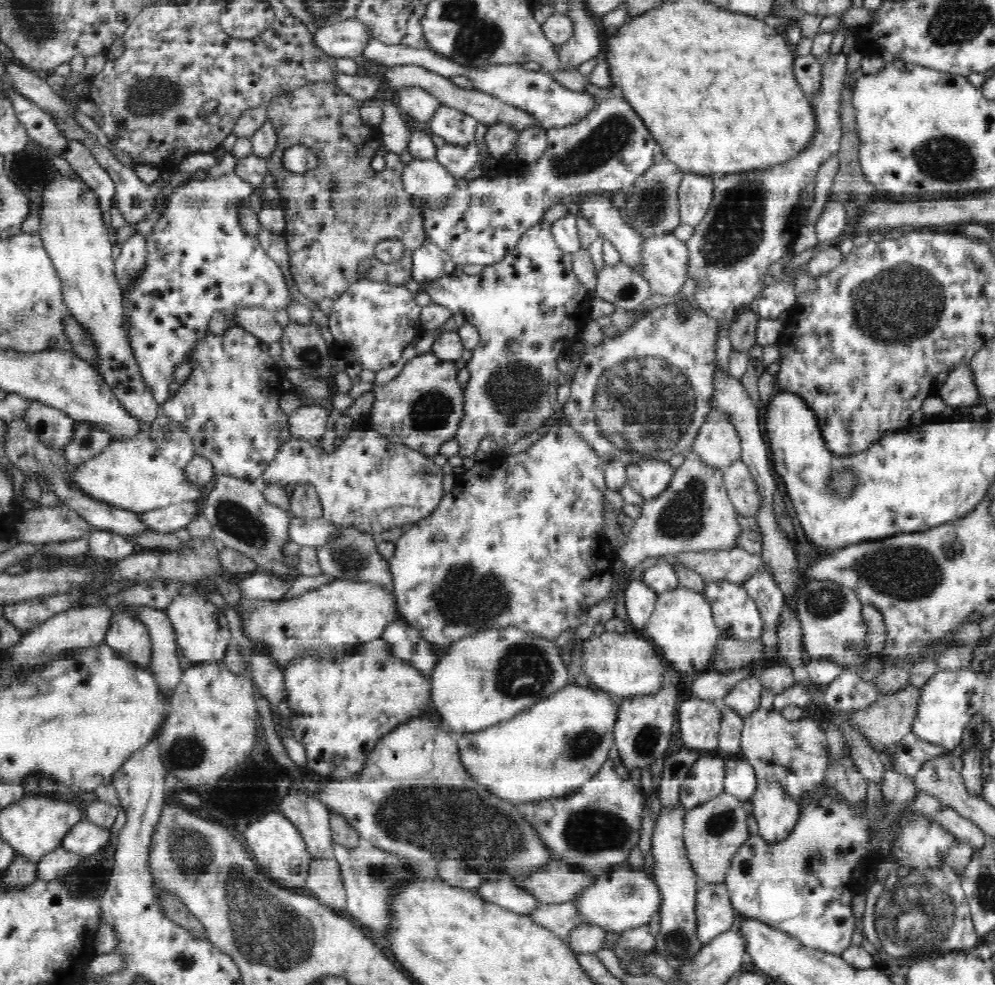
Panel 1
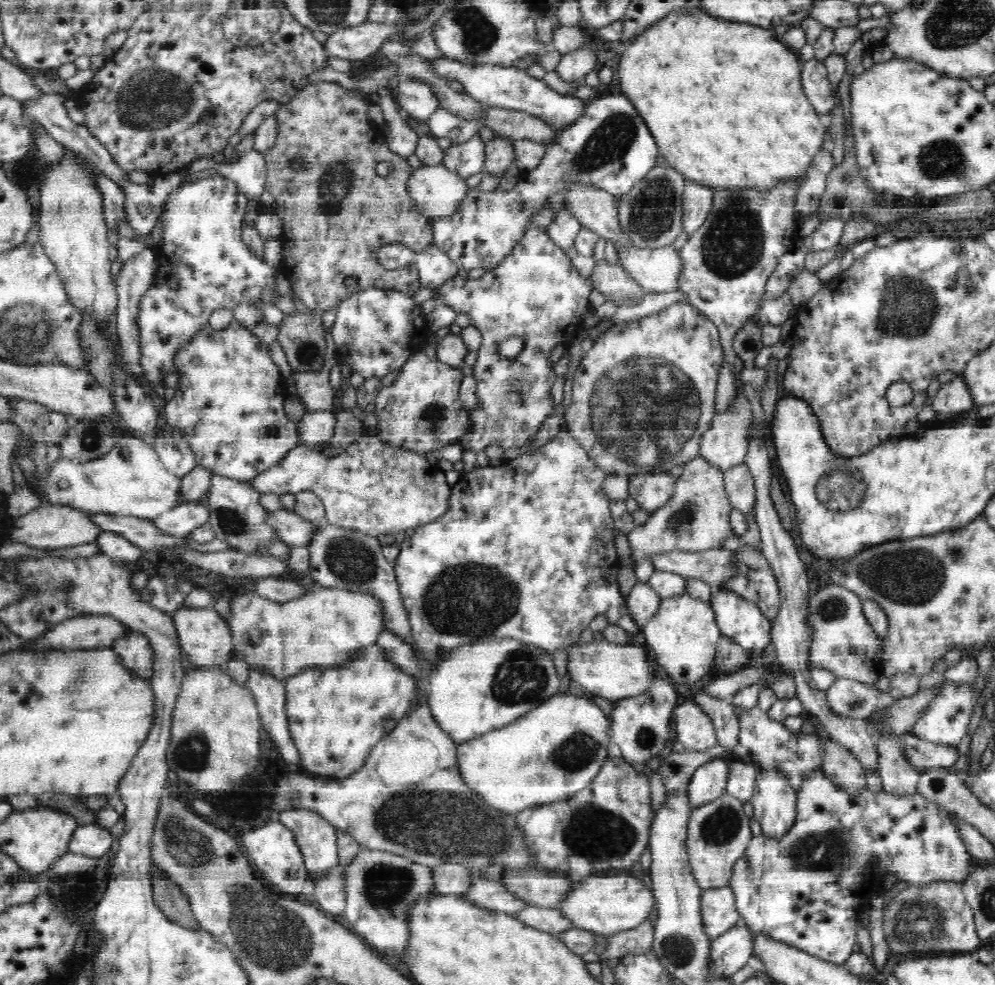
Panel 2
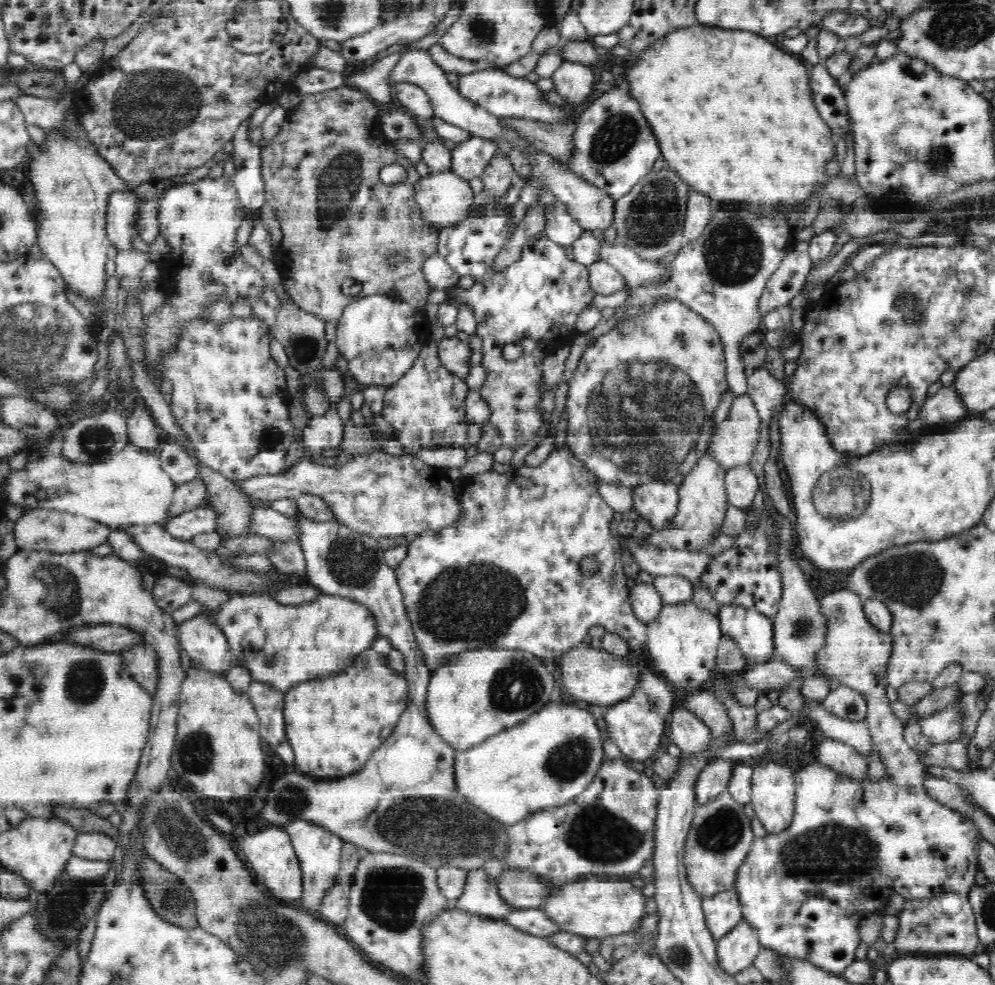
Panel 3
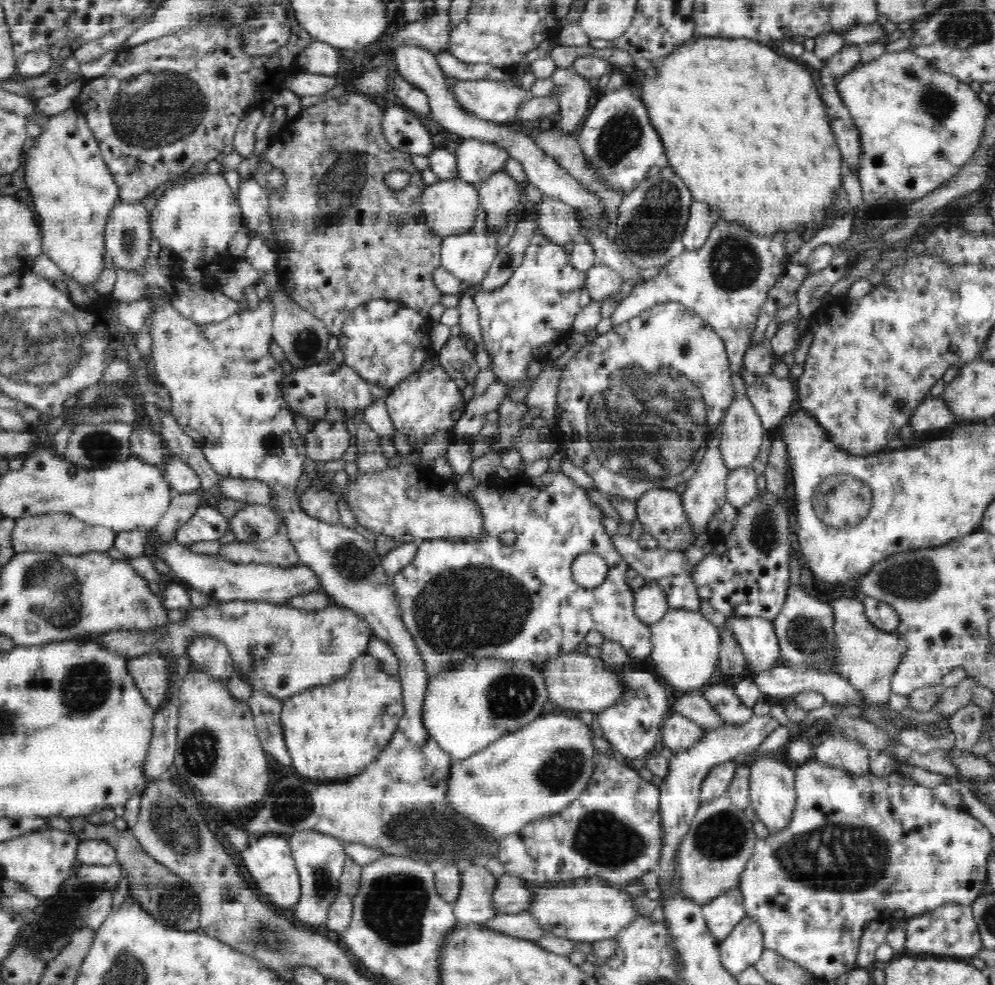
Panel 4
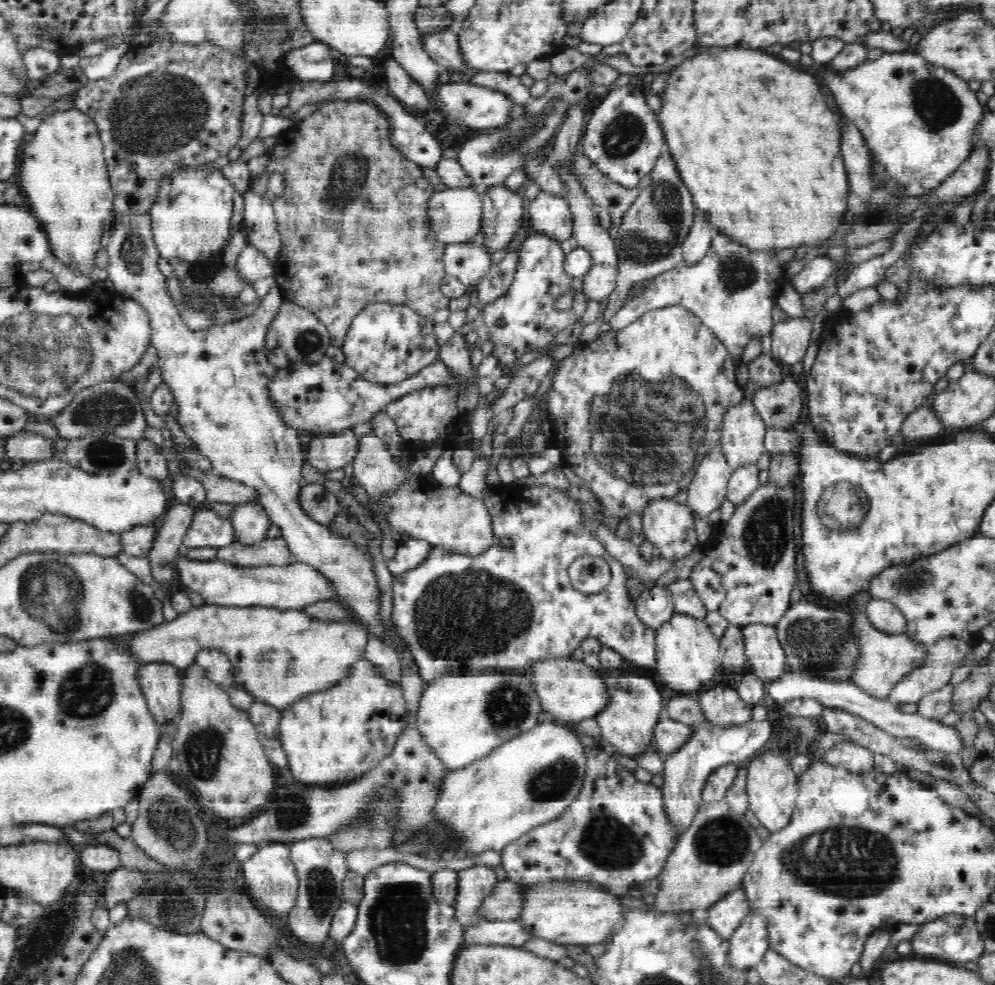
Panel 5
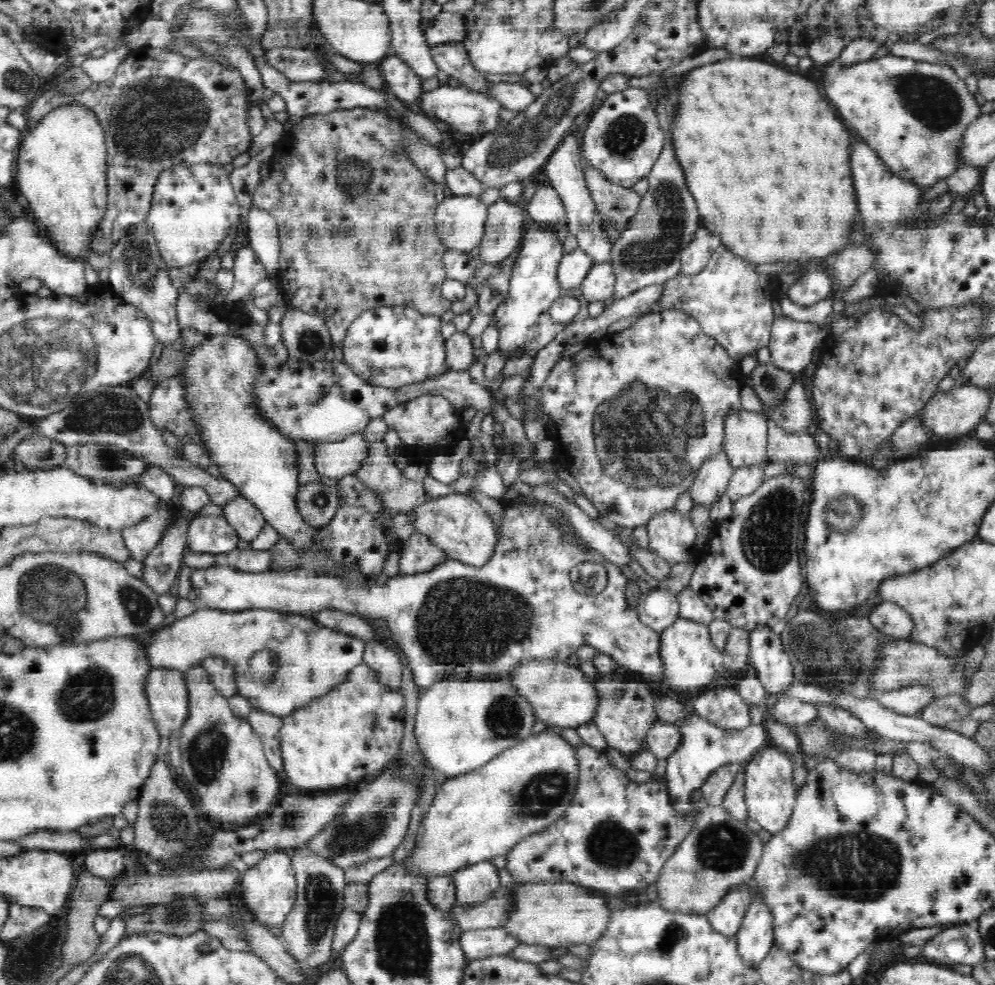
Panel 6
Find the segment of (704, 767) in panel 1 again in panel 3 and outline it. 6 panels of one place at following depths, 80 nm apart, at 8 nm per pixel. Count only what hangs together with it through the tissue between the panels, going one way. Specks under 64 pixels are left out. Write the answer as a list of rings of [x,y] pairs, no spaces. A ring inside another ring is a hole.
[[[720,759],[702,770],[696,786],[697,804],[703,805],[727,790],[736,762]]]

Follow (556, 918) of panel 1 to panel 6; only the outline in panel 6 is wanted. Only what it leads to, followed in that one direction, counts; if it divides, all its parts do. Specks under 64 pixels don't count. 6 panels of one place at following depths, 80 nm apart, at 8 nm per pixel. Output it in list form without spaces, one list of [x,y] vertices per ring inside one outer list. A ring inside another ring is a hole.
[[[504,926],[468,930],[463,932],[460,943],[468,961],[512,953],[520,944],[510,932],[504,931]]]

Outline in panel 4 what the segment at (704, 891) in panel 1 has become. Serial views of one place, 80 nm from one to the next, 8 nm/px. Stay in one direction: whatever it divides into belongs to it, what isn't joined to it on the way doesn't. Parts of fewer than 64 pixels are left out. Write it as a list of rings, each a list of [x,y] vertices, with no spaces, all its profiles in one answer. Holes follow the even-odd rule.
[[[738,887],[727,891],[701,908],[709,932],[718,940],[724,940],[734,926],[747,918],[745,902]]]

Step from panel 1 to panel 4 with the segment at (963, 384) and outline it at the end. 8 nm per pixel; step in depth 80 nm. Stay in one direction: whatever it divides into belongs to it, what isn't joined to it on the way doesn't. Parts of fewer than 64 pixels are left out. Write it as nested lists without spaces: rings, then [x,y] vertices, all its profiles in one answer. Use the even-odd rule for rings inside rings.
[[[942,395],[924,399],[914,409],[910,416],[910,426],[914,427],[916,433],[930,433],[933,430],[942,430],[956,423],[950,408],[942,402]]]

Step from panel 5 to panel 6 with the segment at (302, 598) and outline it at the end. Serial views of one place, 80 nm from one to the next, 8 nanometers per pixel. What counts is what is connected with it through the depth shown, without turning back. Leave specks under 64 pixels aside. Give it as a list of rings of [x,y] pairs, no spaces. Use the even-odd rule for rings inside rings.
[[[531,498],[528,506],[504,505],[503,508],[492,560],[482,568],[474,568],[448,557],[444,564],[438,564],[438,568],[432,572],[392,576],[383,584],[354,584],[340,577],[316,576],[306,571],[271,572],[269,569],[255,574],[242,573],[226,566],[210,566],[202,570],[192,569],[190,582],[196,591],[197,603],[206,609],[232,612],[270,609],[295,614],[338,610],[372,620],[384,618],[398,646],[410,658],[413,680],[420,690],[444,678],[494,679],[498,678],[498,672],[506,677],[511,669],[528,660],[566,661],[582,646],[594,647],[594,650],[612,656],[616,664],[630,672],[642,674],[644,682],[664,681],[659,632],[646,626],[639,619],[637,609],[626,602],[625,588],[629,581],[622,568],[611,564],[592,547],[582,549],[575,544],[574,538],[579,536],[555,508],[535,503]],[[582,562],[599,563],[606,568],[608,584],[597,595],[580,594],[570,582],[570,571]]]

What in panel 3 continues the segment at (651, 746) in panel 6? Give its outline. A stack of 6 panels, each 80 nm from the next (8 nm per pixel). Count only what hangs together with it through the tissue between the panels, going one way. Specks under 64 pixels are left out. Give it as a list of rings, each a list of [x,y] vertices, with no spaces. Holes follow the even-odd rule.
[[[678,704],[671,713],[669,737],[683,754],[699,752],[710,744],[714,738],[710,728],[690,710]]]

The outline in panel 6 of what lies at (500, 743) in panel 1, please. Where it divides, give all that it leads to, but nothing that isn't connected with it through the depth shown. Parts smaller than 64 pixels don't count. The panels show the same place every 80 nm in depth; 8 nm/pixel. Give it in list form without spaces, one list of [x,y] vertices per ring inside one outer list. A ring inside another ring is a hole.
[[[544,729],[540,733],[534,733],[518,743],[516,747],[509,748],[509,750],[502,751],[500,755],[490,759],[484,767],[480,767],[476,771],[470,771],[469,774],[458,775],[456,778],[447,777],[446,781],[437,786],[437,790],[428,808],[428,812],[424,814],[424,834],[419,833],[416,840],[416,854],[412,856],[412,860],[406,864],[406,868],[410,868],[416,874],[430,874],[430,876],[440,876],[440,874],[452,874],[454,870],[466,868],[468,864],[473,865],[500,854],[506,854],[512,848],[516,847],[522,839],[534,833],[544,830],[546,827],[553,825],[562,815],[565,814],[567,808],[570,806],[576,788],[578,786],[578,757],[576,757],[576,747],[568,743],[561,735],[554,733],[552,729]]]

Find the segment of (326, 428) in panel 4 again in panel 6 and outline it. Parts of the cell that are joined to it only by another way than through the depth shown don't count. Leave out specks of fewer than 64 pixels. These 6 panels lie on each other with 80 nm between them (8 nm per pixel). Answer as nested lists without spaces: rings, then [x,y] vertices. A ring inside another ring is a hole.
[[[362,431],[348,436],[345,440],[334,443],[316,444],[314,450],[314,465],[318,471],[318,476],[322,480],[342,480],[346,475],[358,476],[362,464],[369,458],[369,442],[363,436]]]

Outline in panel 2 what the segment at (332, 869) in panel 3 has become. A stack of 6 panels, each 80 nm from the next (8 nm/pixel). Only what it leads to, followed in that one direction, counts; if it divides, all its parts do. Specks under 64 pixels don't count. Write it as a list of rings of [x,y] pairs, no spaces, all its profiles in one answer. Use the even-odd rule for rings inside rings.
[[[286,809],[278,818],[292,831],[310,881],[316,883],[329,869],[339,865],[337,833],[326,819],[314,811],[298,809]]]

